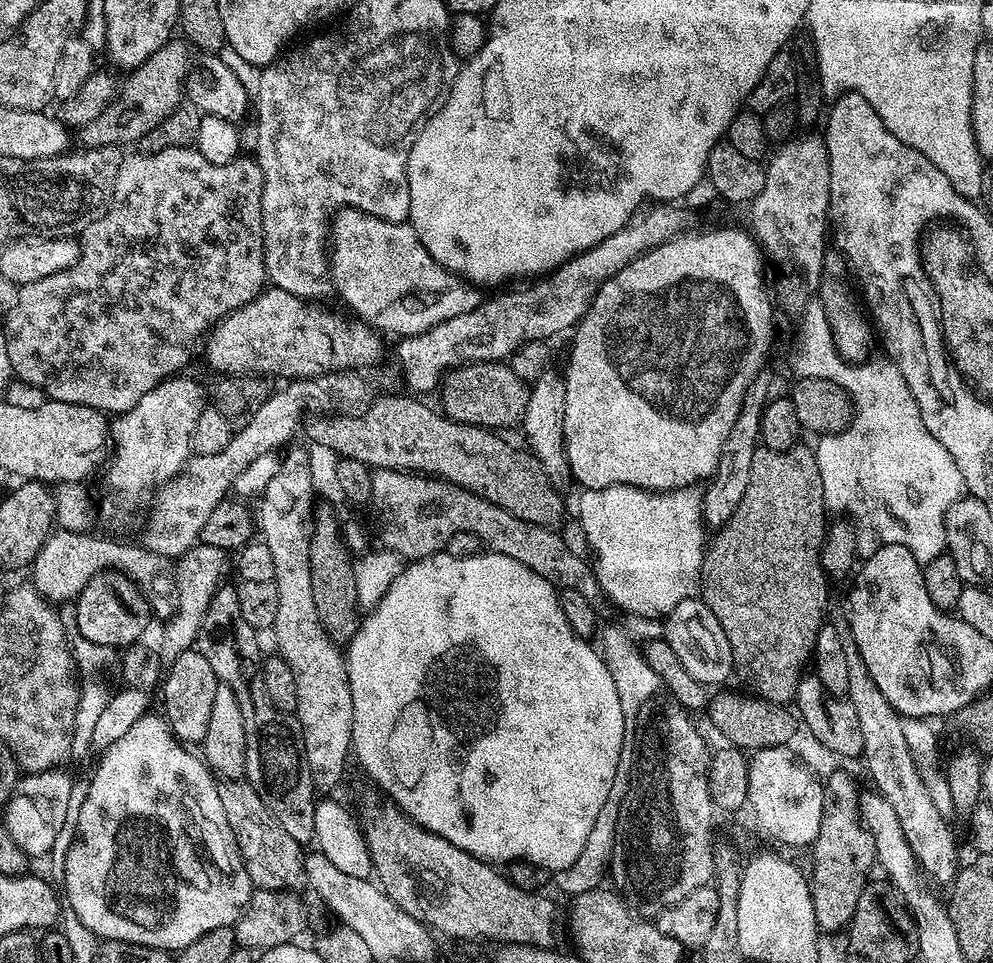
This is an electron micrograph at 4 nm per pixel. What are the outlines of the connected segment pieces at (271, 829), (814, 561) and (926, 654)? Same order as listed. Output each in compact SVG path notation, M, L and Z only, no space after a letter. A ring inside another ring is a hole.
M225 779L223 781L224 785L217 787L214 792L215 799L218 801L218 808L220 804L220 808L222 811L224 811L224 820L226 823L228 823L228 828L230 831L232 831L232 836L234 839L236 839L236 848L235 851L238 853L240 851L240 856L242 859L244 859L244 868L246 871L248 871L248 876L250 879L253 880L254 883L256 883L255 887L260 890L296 890L299 889L299 884L301 882L302 884L302 877L305 875L304 873L304 859L305 859L305 853L303 851L300 852L300 844L295 839L297 838L293 833L290 833L283 828L279 822L279 820L275 819L271 812L269 812L268 808L264 805L264 801L260 798L260 793L254 791L252 788L252 785L245 782L243 779Z
M758 446L754 452L752 465L750 466L750 482L746 486L746 494L742 494L742 502L738 502L738 508L734 514L719 525L720 533L716 537L711 537L704 553L704 565L700 568L700 588L702 589L702 602L716 618L719 631L728 639L728 644L732 647L732 664L736 667L736 672L740 675L740 680L744 684L749 684L751 691L761 699L768 700L772 704L787 705L795 697L796 687L801 677L805 675L810 661L813 659L816 650L816 639L820 629L825 627L824 607L828 604L828 584L824 581L826 572L821 567L820 558L817 555L817 547L822 546L821 539L821 508L820 508L820 481L816 475L816 469L807 464L801 466L788 466L790 459L789 450L770 450L763 446Z
M881 543L879 547L880 549L861 566L860 573L852 584L852 593L848 596L846 620L852 632L852 642L857 651L864 646L864 649L858 652L859 661L866 666L866 670L870 670L878 690L884 695L890 707L900 704L900 708L904 708L901 717L916 718L916 708L928 708L928 706L941 708L945 714L956 713L977 697L975 694L968 694L968 690L962 690L962 694L958 694L960 686L956 680L958 676L952 670L950 658L942 650L942 642L938 642L938 638L932 634L930 604L928 604L931 600L930 594L924 596L927 588L920 588L922 576L916 576L916 569L922 566L921 561L912 564L914 554L901 544Z

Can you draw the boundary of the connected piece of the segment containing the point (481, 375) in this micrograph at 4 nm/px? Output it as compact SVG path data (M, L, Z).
M465 363L443 377L443 386L440 392L440 400L444 403L442 412L449 420L477 426L495 426L497 429L507 424L519 425L523 421L530 388L507 363Z

